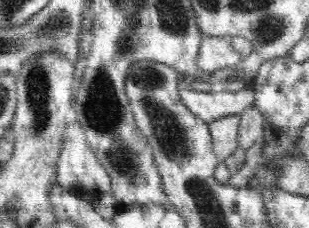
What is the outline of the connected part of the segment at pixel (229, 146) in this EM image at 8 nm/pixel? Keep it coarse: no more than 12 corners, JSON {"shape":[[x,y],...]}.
{"shape":[[241,115],[208,123],[219,163],[239,148]]}

